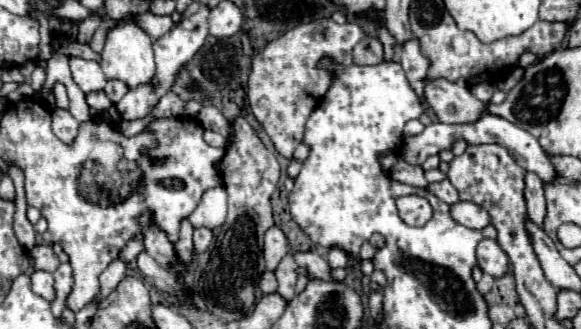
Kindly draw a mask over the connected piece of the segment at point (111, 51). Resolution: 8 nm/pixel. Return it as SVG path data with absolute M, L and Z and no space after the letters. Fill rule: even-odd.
M124 16L112 30L108 30L102 50L102 70L108 80L122 80L130 88L136 88L154 78L156 66L152 56L152 38L138 26L136 16Z

